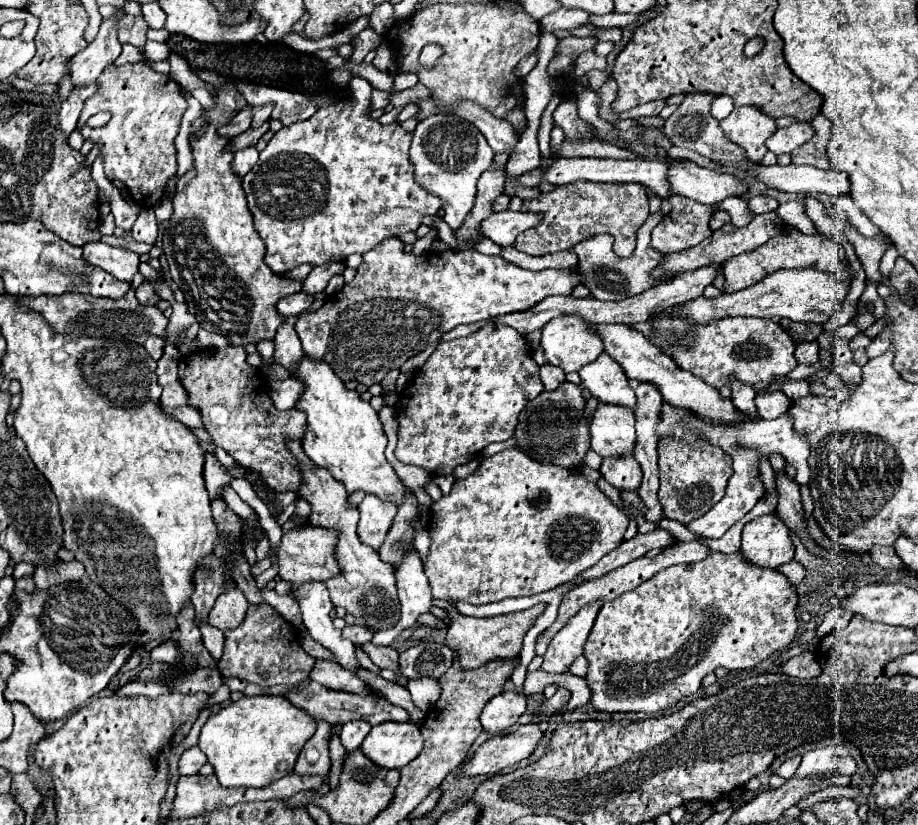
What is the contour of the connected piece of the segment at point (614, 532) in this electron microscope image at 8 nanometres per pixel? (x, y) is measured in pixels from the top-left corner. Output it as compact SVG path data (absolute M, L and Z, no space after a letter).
M508 448L508 450L502 450L502 452L482 460L480 466L468 478L454 482L454 488L448 496L442 496L438 502L432 504L432 514L430 514L430 524L428 524L432 546L430 546L430 556L424 564L424 570L426 570L426 576L430 578L434 598L442 598L442 600L456 598L456 600L470 602L474 606L482 606L482 604L490 604L490 602L500 602L510 596L538 594L544 590L552 590L552 588L560 586L562 582L568 582L568 578L578 576L582 570L594 566L612 548L620 546L624 540L626 528L628 528L626 514L622 510L618 510L608 500L608 496L604 492L600 492L600 488L594 482L586 480L582 476L582 472L578 472L578 468L562 468L562 466L554 466L554 464L542 464L542 462L532 460L520 448Z

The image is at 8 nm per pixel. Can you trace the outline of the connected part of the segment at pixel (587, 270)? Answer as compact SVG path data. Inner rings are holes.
M662 210L650 214L650 218L644 222L644 226L638 232L636 250L628 258L620 258L614 254L612 236L608 236L608 234L594 236L594 238L584 240L572 248L578 254L578 268L582 272L584 286L590 288L594 298L598 298L598 300L624 300L624 298L632 298L632 296L636 296L636 294L640 294L640 292L644 292L660 282L660 280L652 278L652 272L662 264L662 256L660 256L660 252L648 248L648 244L650 244L650 232L654 230L654 226L662 218L664 218Z

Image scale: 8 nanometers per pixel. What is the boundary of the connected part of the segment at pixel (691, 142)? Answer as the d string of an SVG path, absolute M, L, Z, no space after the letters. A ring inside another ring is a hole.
M696 92L696 94L684 94L682 104L678 104L678 108L672 112L672 116L668 118L668 124L664 122L664 134L668 136L668 140L674 146L682 146L688 150L694 150L710 160L714 158L746 158L744 150L738 144L732 144L730 140L724 138L724 134L720 132L718 120L712 118L710 114L710 104L712 104L714 96L708 92Z

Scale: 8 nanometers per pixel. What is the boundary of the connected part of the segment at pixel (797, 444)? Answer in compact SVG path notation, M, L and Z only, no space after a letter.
M664 404L660 422L656 424L656 432L660 436L664 436L676 424L690 424L696 430L702 430L702 436L708 442L712 442L714 446L720 446L726 454L732 456L733 460L734 473L728 481L724 498L708 514L704 514L702 518L692 520L688 524L688 530L692 530L694 534L700 534L704 538L722 538L732 524L736 524L746 512L750 512L754 508L754 504L762 498L762 488L764 488L764 484L760 480L760 470L758 470L758 466L760 466L758 458L760 456L768 458L774 452L782 454L786 458L786 462L794 464L798 476L798 486L806 486L810 482L810 468L806 464L806 458L810 454L808 440L804 440L804 436L794 430L794 420L788 416L788 412L784 412L776 420L760 420L760 422L748 420L748 422L736 424L736 426L722 426L722 424L708 424L706 420L700 420L698 416L692 416L692 412L684 412L680 408L672 408L670 404Z

